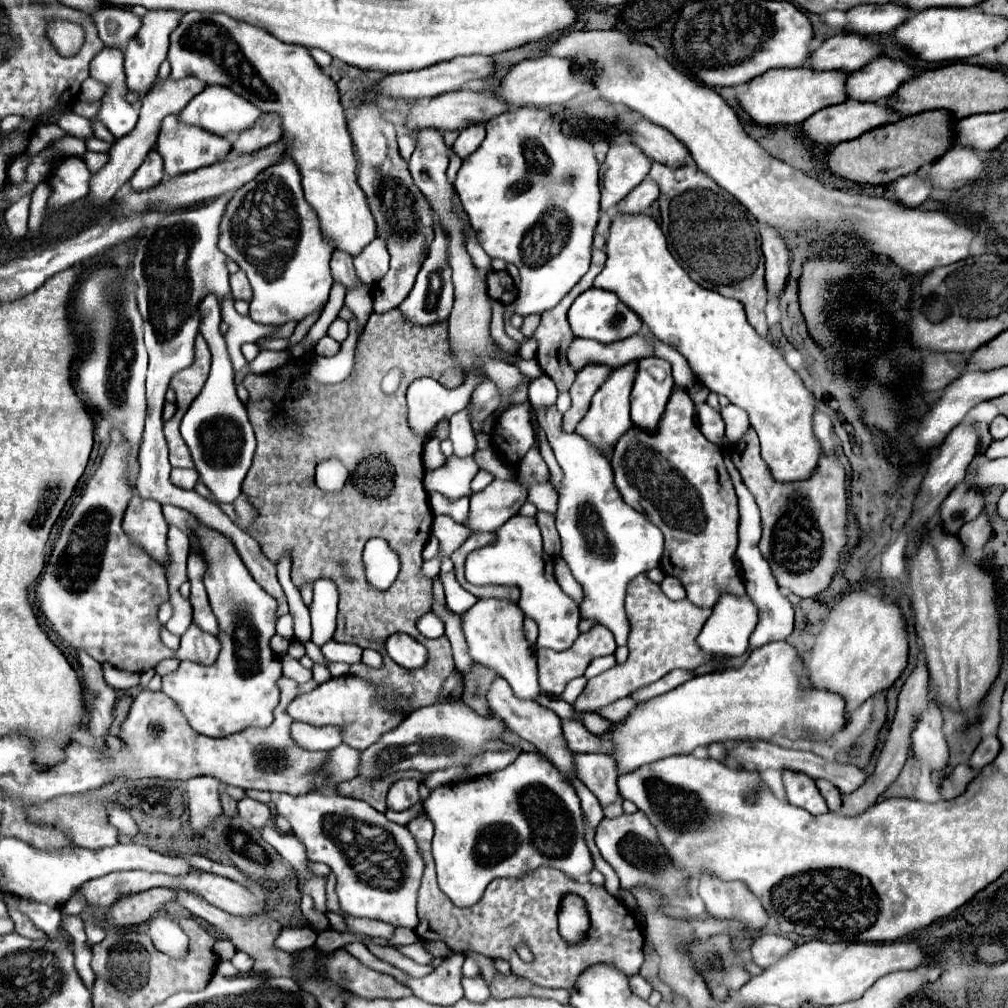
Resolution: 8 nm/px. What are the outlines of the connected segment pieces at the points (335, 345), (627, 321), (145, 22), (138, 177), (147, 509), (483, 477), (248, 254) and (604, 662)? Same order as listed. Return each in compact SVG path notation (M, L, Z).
M326 335L326 337L322 337L322 339L318 341L318 345L316 345L314 351L316 351L318 355L322 355L322 357L332 357L332 355L336 355L336 353L340 351L340 343Z
M588 289L584 291L570 307L568 311L568 321L572 327L572 333L576 337L586 337L594 339L600 343L616 343L620 339L632 337L640 331L640 317L628 309L612 291L600 291L600 289Z
M152 9L142 17L142 27L126 43L126 49L124 49L124 57L126 57L124 69L126 69L130 91L146 93L152 87L152 83L156 81L156 75L158 75L158 67L166 59L168 45L170 45L170 33L178 27L180 19L182 19L180 11L158 11L158 9Z
M152 149L142 165L130 179L133 190L147 190L164 179L164 169L162 169L162 157L156 149Z
M138 495L132 497L124 523L122 523L126 535L136 541L136 545L146 547L146 553L154 557L158 563L166 565L168 561L168 549L166 549L166 535L168 535L168 523L162 515L162 505L156 501L146 501Z
M478 471L476 473L476 477L474 477L474 481L472 481L472 493L478 493L478 491L482 491L486 485L490 485L494 481L494 475L492 473L488 473L488 471Z
M284 157L280 163L264 169L254 181L242 185L234 197L226 205L226 213L220 223L220 241L218 249L226 253L232 261L238 263L242 271L246 271L248 281L254 289L254 297L250 301L250 317L262 325L284 325L288 321L300 323L304 317L322 311L328 293L332 289L332 273L330 273L330 243L322 237L318 229L318 217L310 205L306 205L298 167L290 157Z
M606 655L606 657L598 657L598 659L594 659L590 665L588 665L588 669L586 669L586 677L588 679L592 679L592 677L596 677L596 675L600 675L602 671L608 671L610 667L614 667L616 665L616 657L614 655Z

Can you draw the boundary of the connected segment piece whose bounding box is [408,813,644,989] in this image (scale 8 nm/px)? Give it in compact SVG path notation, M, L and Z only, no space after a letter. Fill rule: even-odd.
M422 813L414 821L408 823L408 831L416 839L418 851L424 859L424 877L418 891L418 917L420 925L416 933L424 937L424 921L428 927L456 953L482 953L492 959L506 959L512 965L512 971L534 985L554 987L554 989L572 989L582 971L596 963L610 963L626 975L636 975L640 965L644 963L644 935L632 913L602 885L578 883L566 877L558 869L542 867L530 873L530 877L522 877L522 881L496 879L492 881L482 899L472 907L456 907L436 883L434 857L430 851L434 825ZM574 893L584 899L586 911L590 915L588 937L580 943L566 943L558 933L558 905L564 895Z

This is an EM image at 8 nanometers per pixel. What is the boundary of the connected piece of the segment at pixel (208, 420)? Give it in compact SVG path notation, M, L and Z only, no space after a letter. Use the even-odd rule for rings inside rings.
M210 293L202 299L198 311L200 311L200 333L204 335L212 351L212 369L202 393L194 399L194 403L186 411L180 425L180 433L192 453L194 467L200 473L200 481L212 491L216 501L234 503L234 499L240 495L240 485L250 469L256 449L256 437L248 419L246 405L236 395L234 369L230 363L226 341L218 331L218 325L222 321L220 301L216 299L214 293Z

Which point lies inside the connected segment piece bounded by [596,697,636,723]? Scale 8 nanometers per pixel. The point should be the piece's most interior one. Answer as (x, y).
(621, 708)

